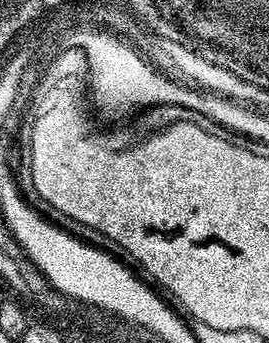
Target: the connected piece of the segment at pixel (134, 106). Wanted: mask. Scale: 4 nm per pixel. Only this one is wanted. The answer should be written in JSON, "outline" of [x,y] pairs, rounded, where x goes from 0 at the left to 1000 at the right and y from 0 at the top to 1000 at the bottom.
{"outline":[[[323,99],[320,111],[297,111],[309,134],[320,134],[316,172],[323,175],[320,233],[331,239],[331,294],[353,303],[353,318],[383,341],[413,353],[442,353],[506,324],[539,324],[546,289],[636,289],[636,306],[658,312],[703,312],[766,341],[788,341],[807,359],[848,370],[885,367],[896,341],[874,332],[877,309],[855,292],[814,277],[777,277],[725,254],[699,254],[643,230],[636,259],[554,259],[554,213],[539,213],[539,195],[565,190],[528,155],[487,134],[442,131],[442,122],[387,117],[368,99]]]}

